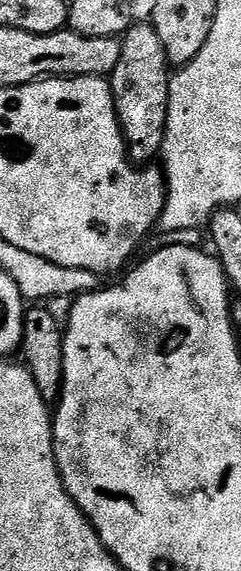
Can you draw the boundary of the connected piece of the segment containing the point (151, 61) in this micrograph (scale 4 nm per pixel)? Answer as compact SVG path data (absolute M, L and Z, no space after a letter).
M151 24L130 26L121 38L121 47L123 56L119 56L119 64L115 64L115 72L108 79L108 84L115 100L117 119L130 162L149 164L165 148L171 63L163 48L163 40L159 40L159 32L155 32Z

